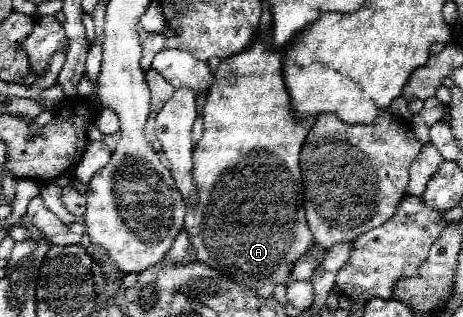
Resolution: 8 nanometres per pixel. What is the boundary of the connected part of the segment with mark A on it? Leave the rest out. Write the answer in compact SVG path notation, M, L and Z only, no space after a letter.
M257 34L245 52L221 62L203 108L203 138L193 152L197 202L191 204L187 198L183 200L187 208L185 230L189 232L197 260L264 299L273 294L275 286L287 282L293 264L313 246L313 234L303 208L299 152L315 118L297 122L297 118L291 116L289 94L281 78L281 54L285 54L285 50L271 50L271 46L267 50L261 34Z

